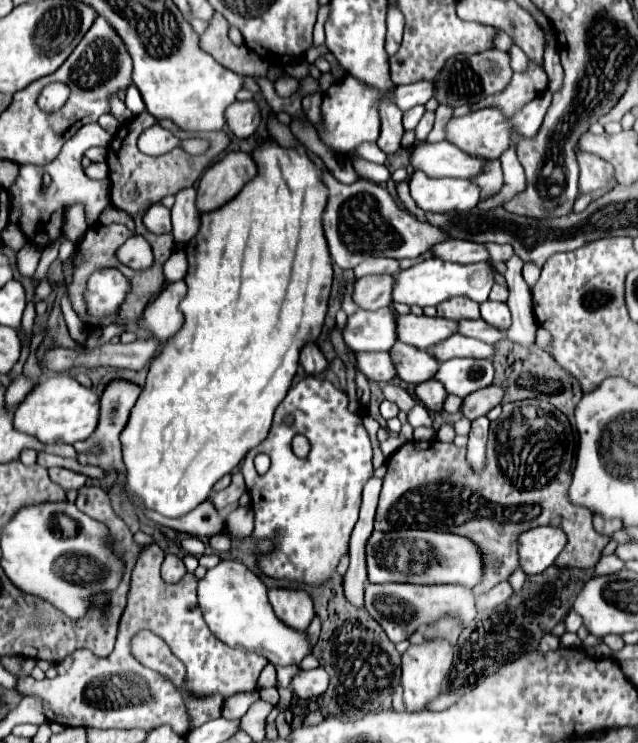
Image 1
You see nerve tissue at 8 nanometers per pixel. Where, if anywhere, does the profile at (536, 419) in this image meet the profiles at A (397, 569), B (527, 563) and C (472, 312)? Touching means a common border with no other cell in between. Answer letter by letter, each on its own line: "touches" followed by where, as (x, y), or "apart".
A: touches (447, 532)
B: touches (541, 526)
C: apart

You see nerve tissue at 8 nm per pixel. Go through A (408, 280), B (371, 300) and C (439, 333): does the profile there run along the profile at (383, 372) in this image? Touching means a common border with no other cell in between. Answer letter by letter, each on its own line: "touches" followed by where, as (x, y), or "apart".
A: apart
B: apart
C: apart

